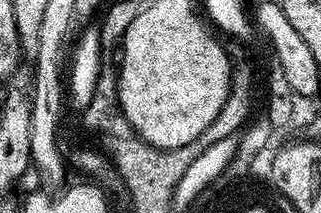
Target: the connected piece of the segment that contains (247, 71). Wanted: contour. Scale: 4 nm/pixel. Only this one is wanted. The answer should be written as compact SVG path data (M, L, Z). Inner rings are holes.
M230 38L224 44L224 49L230 59L231 89L227 93L227 99L222 105L217 119L193 142L187 143L184 147L162 150L152 147L135 130L130 131L127 137L121 137L115 133L107 133L102 136L102 148L112 165L122 175L125 184L128 183L129 177L147 177L147 183L171 183L171 188L175 190L187 168L194 163L201 153L207 151L211 145L227 137L227 135L239 131L248 122L247 117L251 111L251 99L253 97L253 73L249 53L244 42L236 38Z

